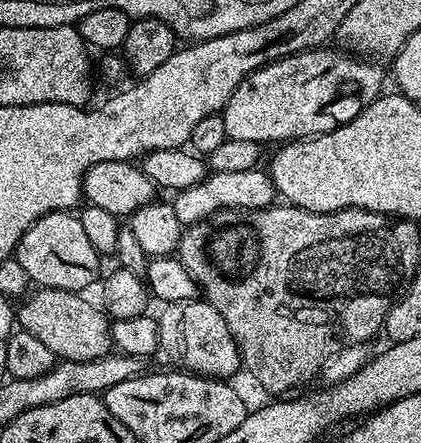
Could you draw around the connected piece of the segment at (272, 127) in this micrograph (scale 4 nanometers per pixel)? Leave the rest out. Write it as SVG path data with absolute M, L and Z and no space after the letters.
M331 48L304 49L297 55L289 55L280 61L271 61L253 71L245 79L241 79L233 95L229 95L229 103L222 111L227 136L260 143L266 141L286 143L320 137L323 133L352 121L370 101L374 101L384 92L383 69L379 66L382 64L371 59L360 59L338 48L335 48L336 50Z

